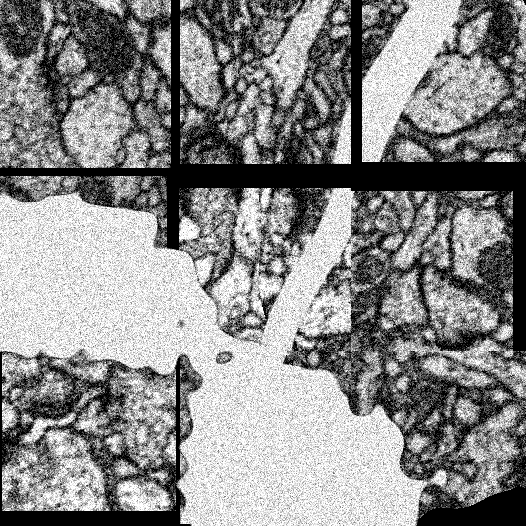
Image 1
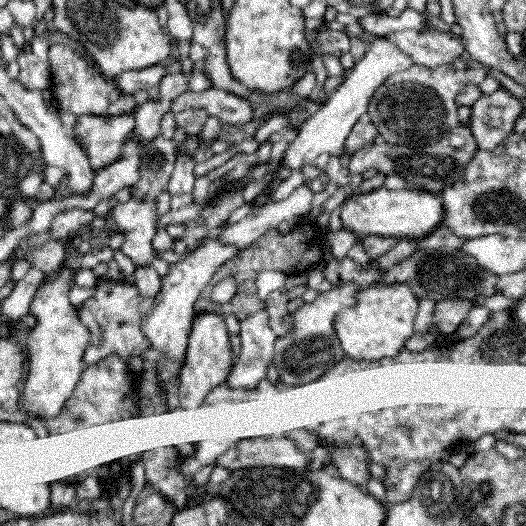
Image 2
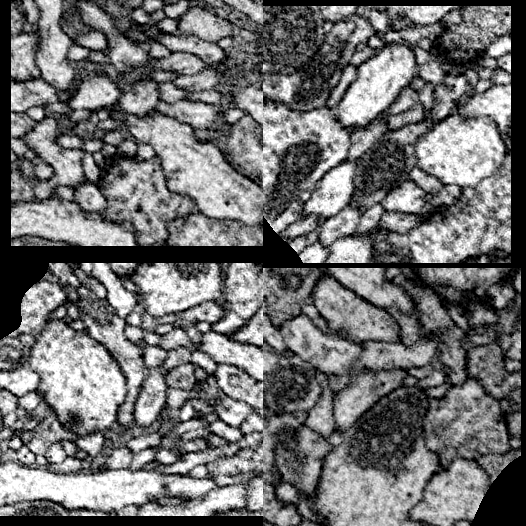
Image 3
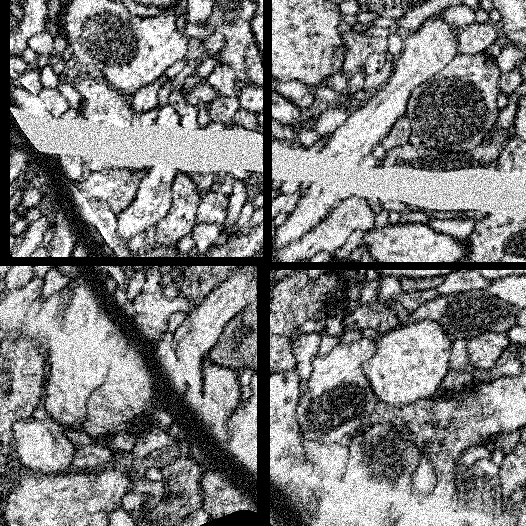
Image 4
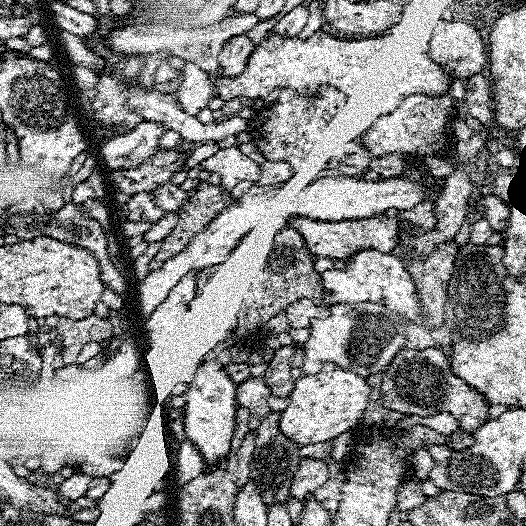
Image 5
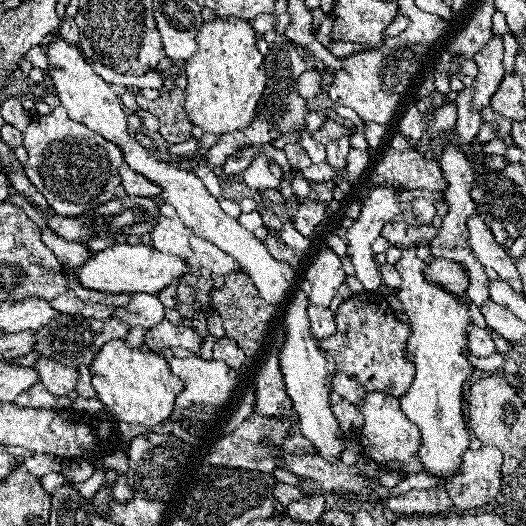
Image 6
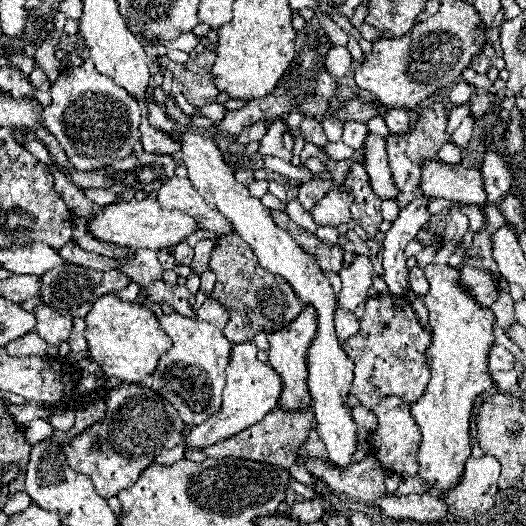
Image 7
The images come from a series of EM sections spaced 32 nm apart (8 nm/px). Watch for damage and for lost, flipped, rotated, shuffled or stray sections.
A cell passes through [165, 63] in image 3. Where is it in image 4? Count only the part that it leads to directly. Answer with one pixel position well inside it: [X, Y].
[22, 272]

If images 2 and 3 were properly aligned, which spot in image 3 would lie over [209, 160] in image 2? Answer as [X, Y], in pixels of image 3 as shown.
[200, 418]

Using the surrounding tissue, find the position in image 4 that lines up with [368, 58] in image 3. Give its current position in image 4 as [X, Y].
[408, 224]

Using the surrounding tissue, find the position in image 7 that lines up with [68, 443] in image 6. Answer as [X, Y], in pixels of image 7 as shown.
[53, 392]

